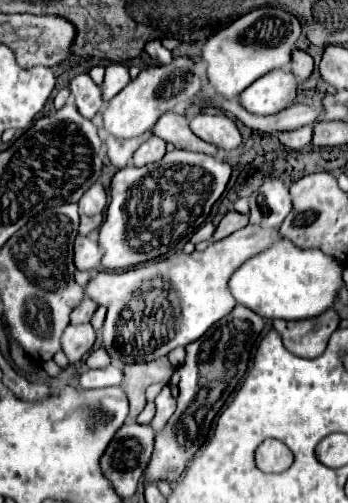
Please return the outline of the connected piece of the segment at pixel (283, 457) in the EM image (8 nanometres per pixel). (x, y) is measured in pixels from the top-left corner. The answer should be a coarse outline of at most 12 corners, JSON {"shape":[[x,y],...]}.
{"shape":[[265,440],[257,448],[263,472],[283,472],[293,454],[281,440]]}

